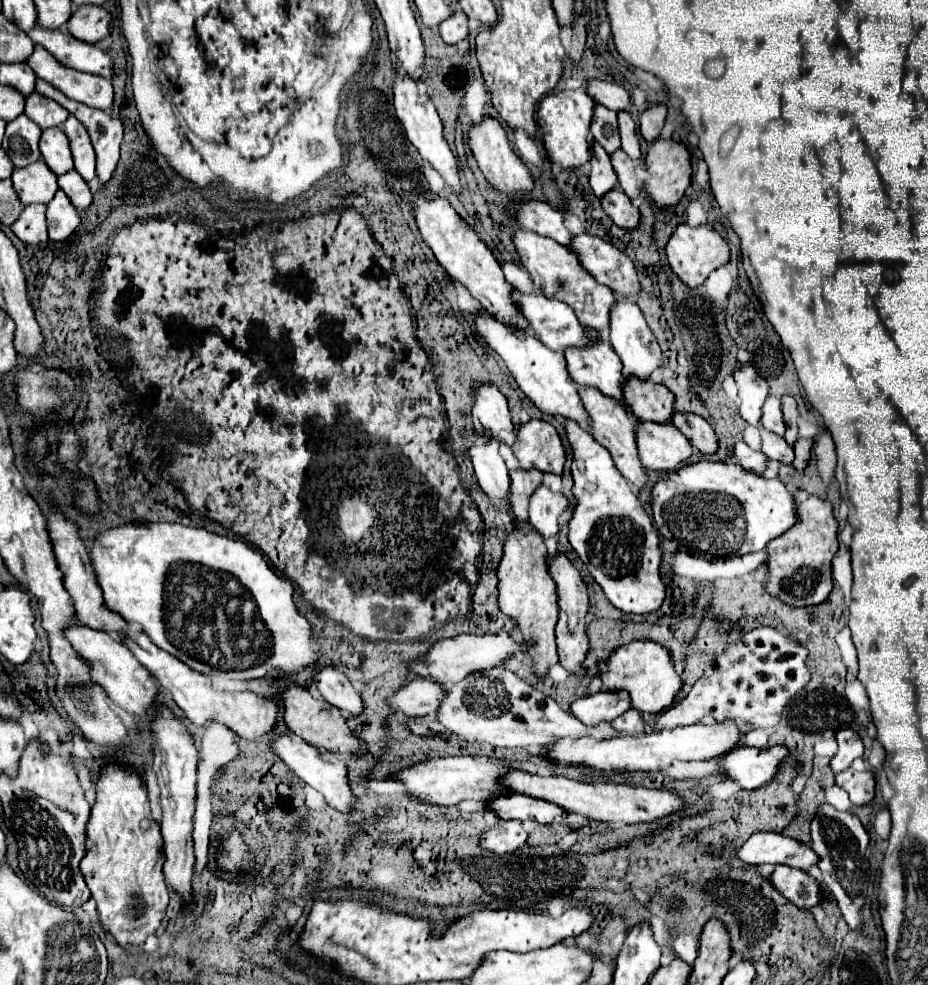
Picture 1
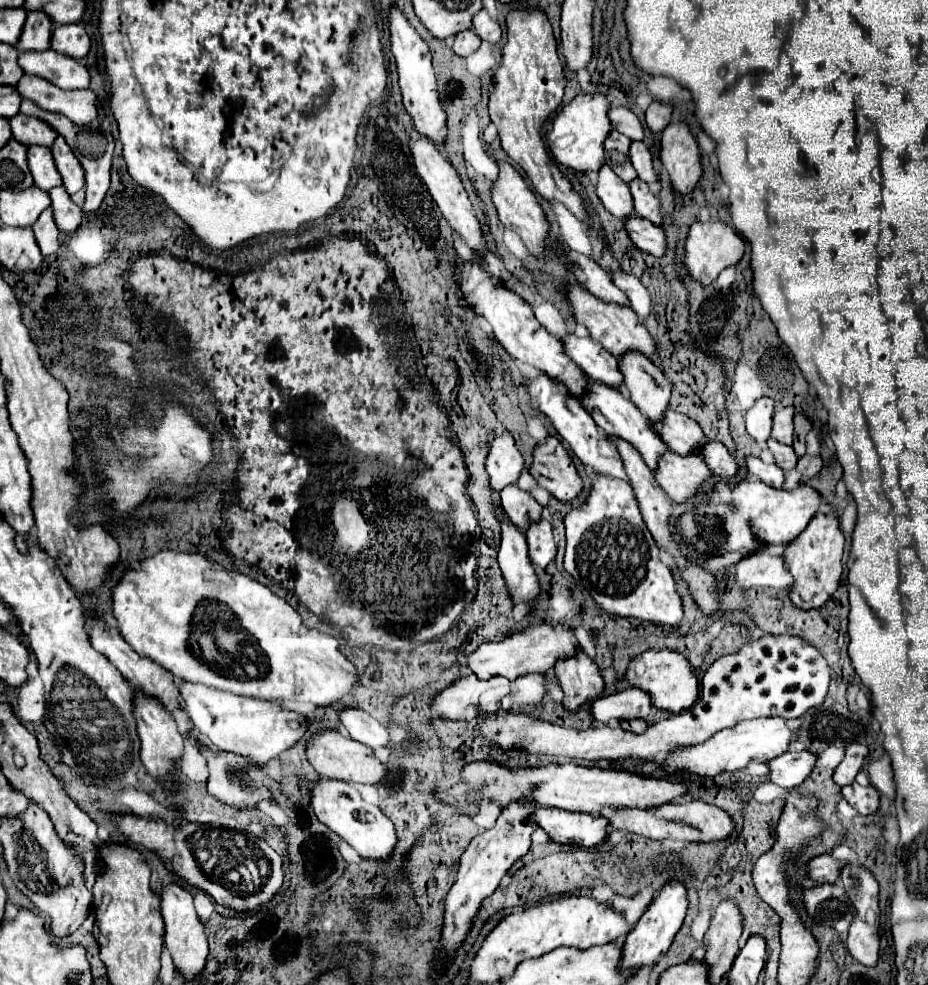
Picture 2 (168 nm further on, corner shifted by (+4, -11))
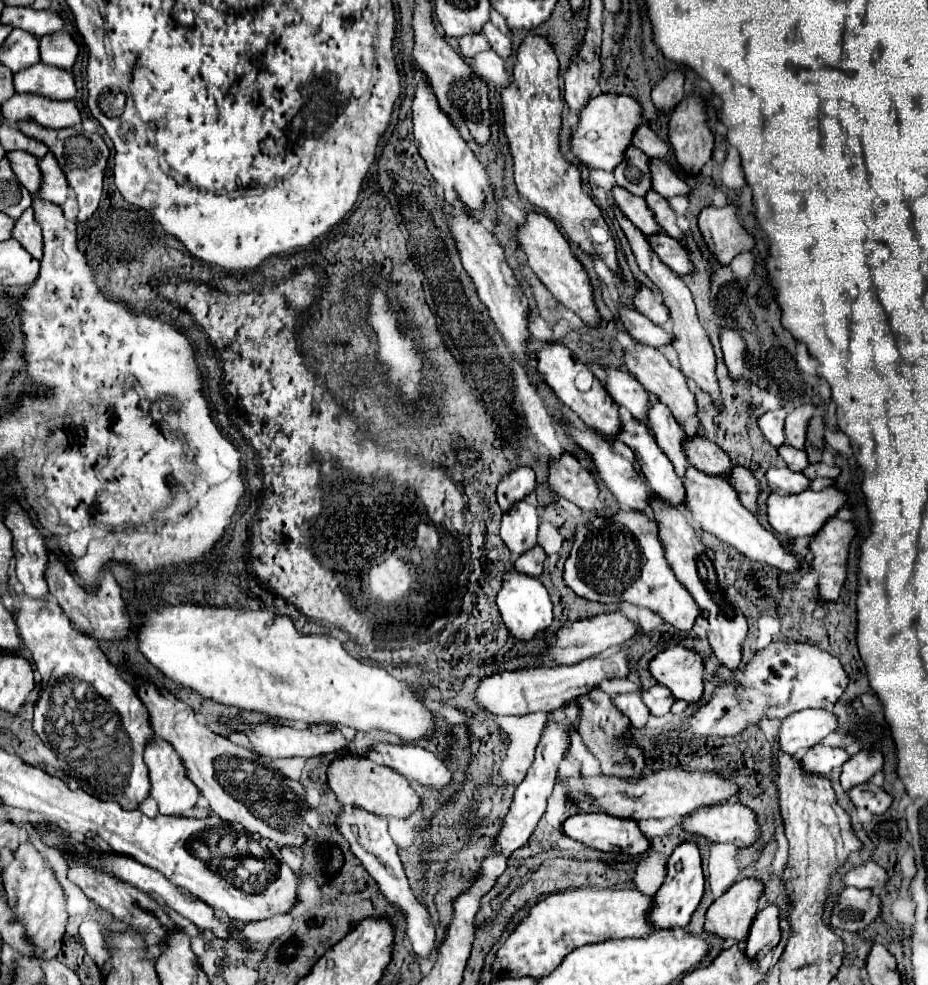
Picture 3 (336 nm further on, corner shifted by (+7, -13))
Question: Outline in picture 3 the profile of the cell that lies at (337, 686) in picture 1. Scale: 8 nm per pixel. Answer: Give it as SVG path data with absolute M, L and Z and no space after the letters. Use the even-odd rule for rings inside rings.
M376 744L374 752L378 752L384 758L384 764L398 774L420 780L420 784L444 790L452 782L452 772L446 768L444 760L438 758L434 752L428 752L420 746L392 746L392 744Z

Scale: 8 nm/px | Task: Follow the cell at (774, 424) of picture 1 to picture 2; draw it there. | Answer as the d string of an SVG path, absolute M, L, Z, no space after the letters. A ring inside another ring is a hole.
M785 406L773 414L773 430L771 430L773 440L791 446L791 442L793 442L793 412L795 412L793 406Z

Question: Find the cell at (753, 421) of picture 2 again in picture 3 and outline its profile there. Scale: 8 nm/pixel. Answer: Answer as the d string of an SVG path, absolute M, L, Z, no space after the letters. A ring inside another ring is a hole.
M780 408L780 410L774 410L774 412L766 412L760 416L758 424L760 424L760 430L762 434L766 436L766 440L772 444L772 446L782 446L786 440L784 436L784 420L786 420L786 410Z

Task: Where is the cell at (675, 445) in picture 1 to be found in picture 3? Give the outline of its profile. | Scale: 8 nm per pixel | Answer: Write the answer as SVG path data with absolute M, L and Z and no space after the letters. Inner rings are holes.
M688 468L686 478L684 478L684 488L686 488L686 504L684 508L694 516L696 522L702 524L702 528L710 534L714 534L716 538L720 538L724 544L736 548L740 554L744 554L748 560L752 562L760 562L766 566L772 566L784 574L792 574L796 570L800 570L800 558L790 552L788 548L784 548L780 544L780 540L766 530L756 516L752 516L742 502L738 500L738 494L734 490L734 486L730 482L726 482L724 478L718 476L706 476L704 472L698 472L696 468Z

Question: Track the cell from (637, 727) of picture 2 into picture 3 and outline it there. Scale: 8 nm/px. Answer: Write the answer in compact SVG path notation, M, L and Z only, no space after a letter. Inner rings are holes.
M630 692L630 694L618 694L612 698L616 708L632 722L634 728L644 728L650 716L650 710L642 702L640 692Z

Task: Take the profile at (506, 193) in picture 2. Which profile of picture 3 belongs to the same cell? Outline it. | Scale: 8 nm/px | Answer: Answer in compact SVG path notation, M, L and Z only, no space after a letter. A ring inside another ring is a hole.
M530 212L528 214L528 222L520 226L518 238L520 238L522 250L528 256L528 266L542 280L542 284L550 290L550 294L562 306L566 306L568 310L572 310L586 326L598 328L600 322L602 322L602 316L600 316L600 312L596 310L596 304L594 304L594 288L590 284L588 272L584 270L584 266L572 254L570 244L562 236L562 232L558 230L558 226L550 218L542 216L542 214Z

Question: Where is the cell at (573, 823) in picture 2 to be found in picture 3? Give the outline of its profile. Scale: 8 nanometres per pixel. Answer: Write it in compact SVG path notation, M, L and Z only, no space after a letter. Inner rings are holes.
M576 814L564 822L564 834L602 852L640 856L650 850L650 840L640 832L636 820L610 814Z

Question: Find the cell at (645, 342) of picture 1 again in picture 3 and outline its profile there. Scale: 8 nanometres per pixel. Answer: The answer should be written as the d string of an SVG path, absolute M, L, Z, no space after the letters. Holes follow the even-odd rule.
M652 398L652 406L650 406L650 426L656 434L656 442L662 448L662 452L668 456L668 460L672 462L676 474L680 478L684 478L686 468L690 466L686 452L684 452L684 432L678 426L678 422L674 420L672 412L656 398Z

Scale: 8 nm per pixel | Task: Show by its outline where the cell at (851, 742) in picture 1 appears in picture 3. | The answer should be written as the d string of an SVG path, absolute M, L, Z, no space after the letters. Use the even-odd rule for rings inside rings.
M862 750L842 766L840 774L842 788L848 792L858 784L868 782L876 772L882 772L882 766L884 766L884 756L878 750Z

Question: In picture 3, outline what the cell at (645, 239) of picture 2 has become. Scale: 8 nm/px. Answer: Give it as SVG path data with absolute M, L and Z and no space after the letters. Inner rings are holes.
M660 232L656 236L648 236L648 240L650 240L654 252L660 256L660 260L670 270L674 270L680 276L686 276L686 274L692 274L694 272L694 264L690 260L690 252L678 240L666 236L664 232Z

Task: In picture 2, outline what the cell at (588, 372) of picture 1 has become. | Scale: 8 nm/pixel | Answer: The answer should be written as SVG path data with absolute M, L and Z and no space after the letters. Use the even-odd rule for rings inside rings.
M589 380L587 388L585 388L585 394L579 398L581 404L585 404L585 410L593 416L593 420L597 422L599 428L603 428L607 434L613 434L613 436L619 436L627 442L631 442L643 456L645 464L655 470L657 466L657 458L667 450L667 446L661 442L661 438L651 430L649 426L649 418L645 418L637 406L619 390L619 388L613 388L613 386L605 386L605 384L597 384L593 380Z

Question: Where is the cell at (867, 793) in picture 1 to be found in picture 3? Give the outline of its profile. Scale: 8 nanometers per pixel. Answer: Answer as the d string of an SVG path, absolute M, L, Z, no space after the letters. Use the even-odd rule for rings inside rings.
M870 782L852 788L848 794L850 794L852 802L856 804L856 808L866 808L872 814L884 814L894 800L892 794L888 794L884 788L874 786Z

